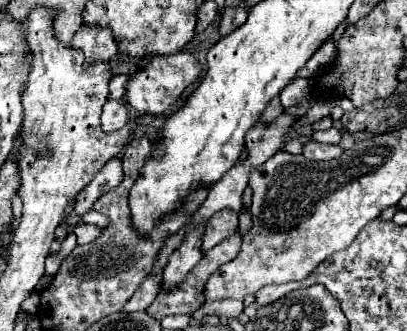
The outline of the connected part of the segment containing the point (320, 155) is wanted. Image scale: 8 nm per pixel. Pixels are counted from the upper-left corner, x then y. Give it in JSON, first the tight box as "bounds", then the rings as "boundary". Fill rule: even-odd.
{"bounds":[304,141,342,161],"boundary":[[[308,141],[304,145],[304,157],[312,161],[324,161],[324,159],[336,159],[342,153],[340,145],[328,145],[328,143],[318,143],[318,141]]]}

